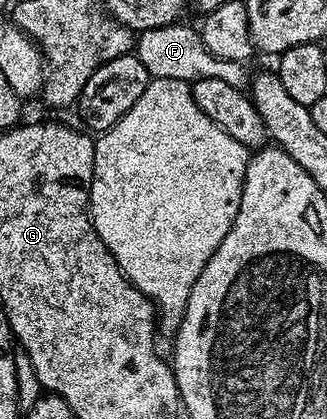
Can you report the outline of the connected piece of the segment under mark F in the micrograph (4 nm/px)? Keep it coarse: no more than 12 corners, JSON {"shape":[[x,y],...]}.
{"shape":[[175,24],[136,38],[151,78],[228,80],[245,87],[247,67],[204,48],[197,29]]}

